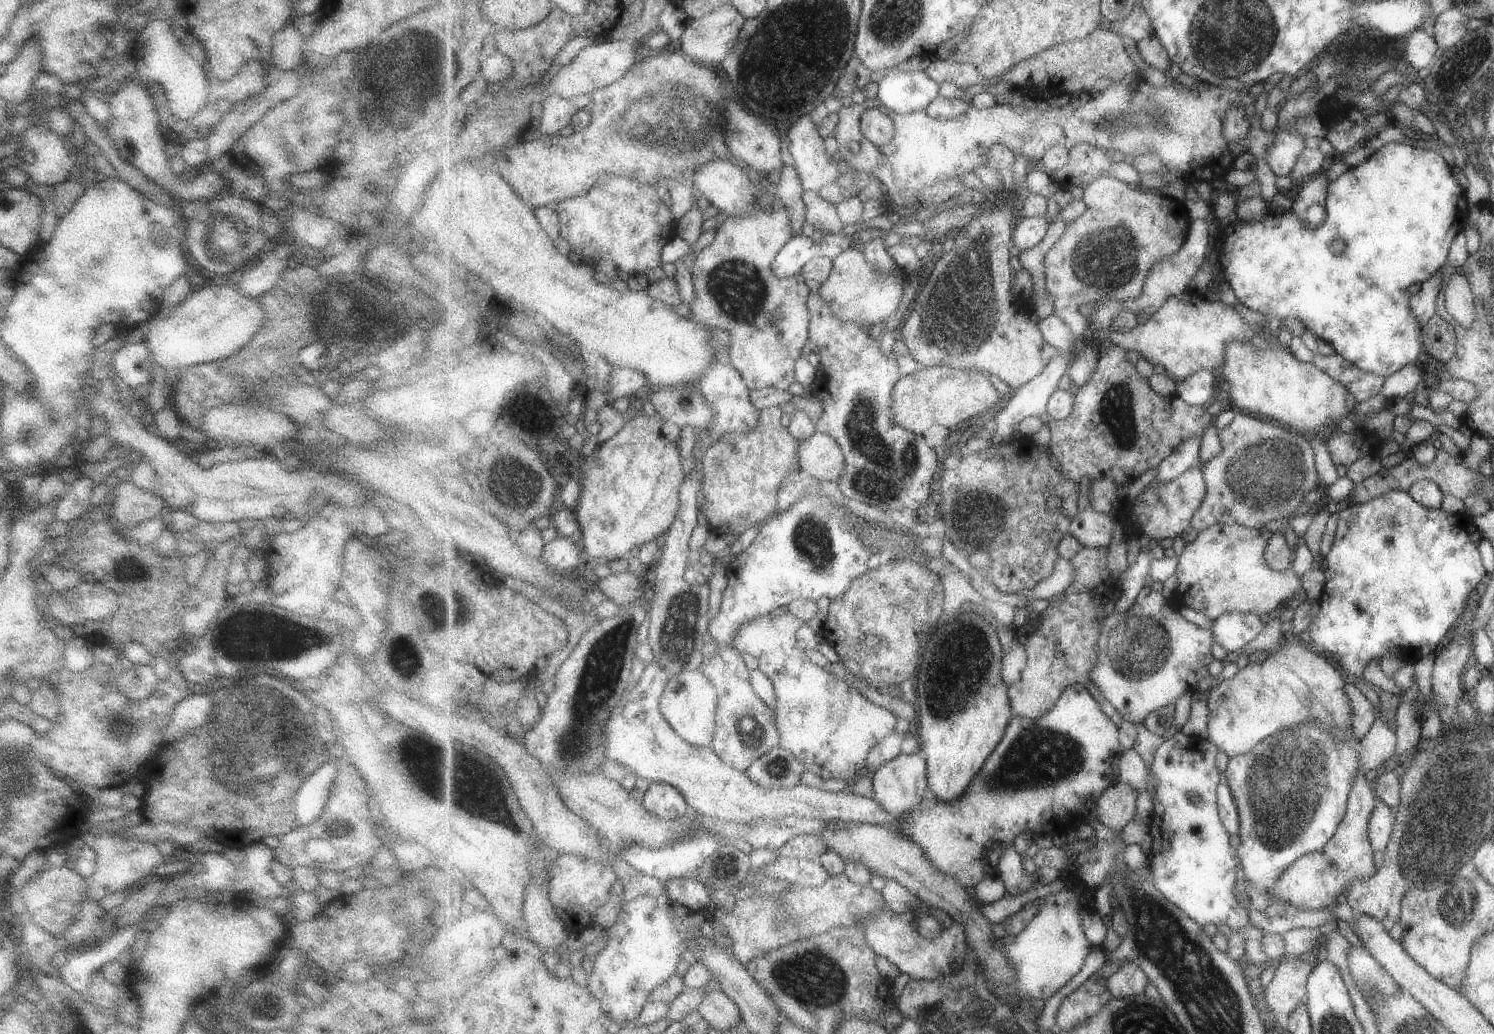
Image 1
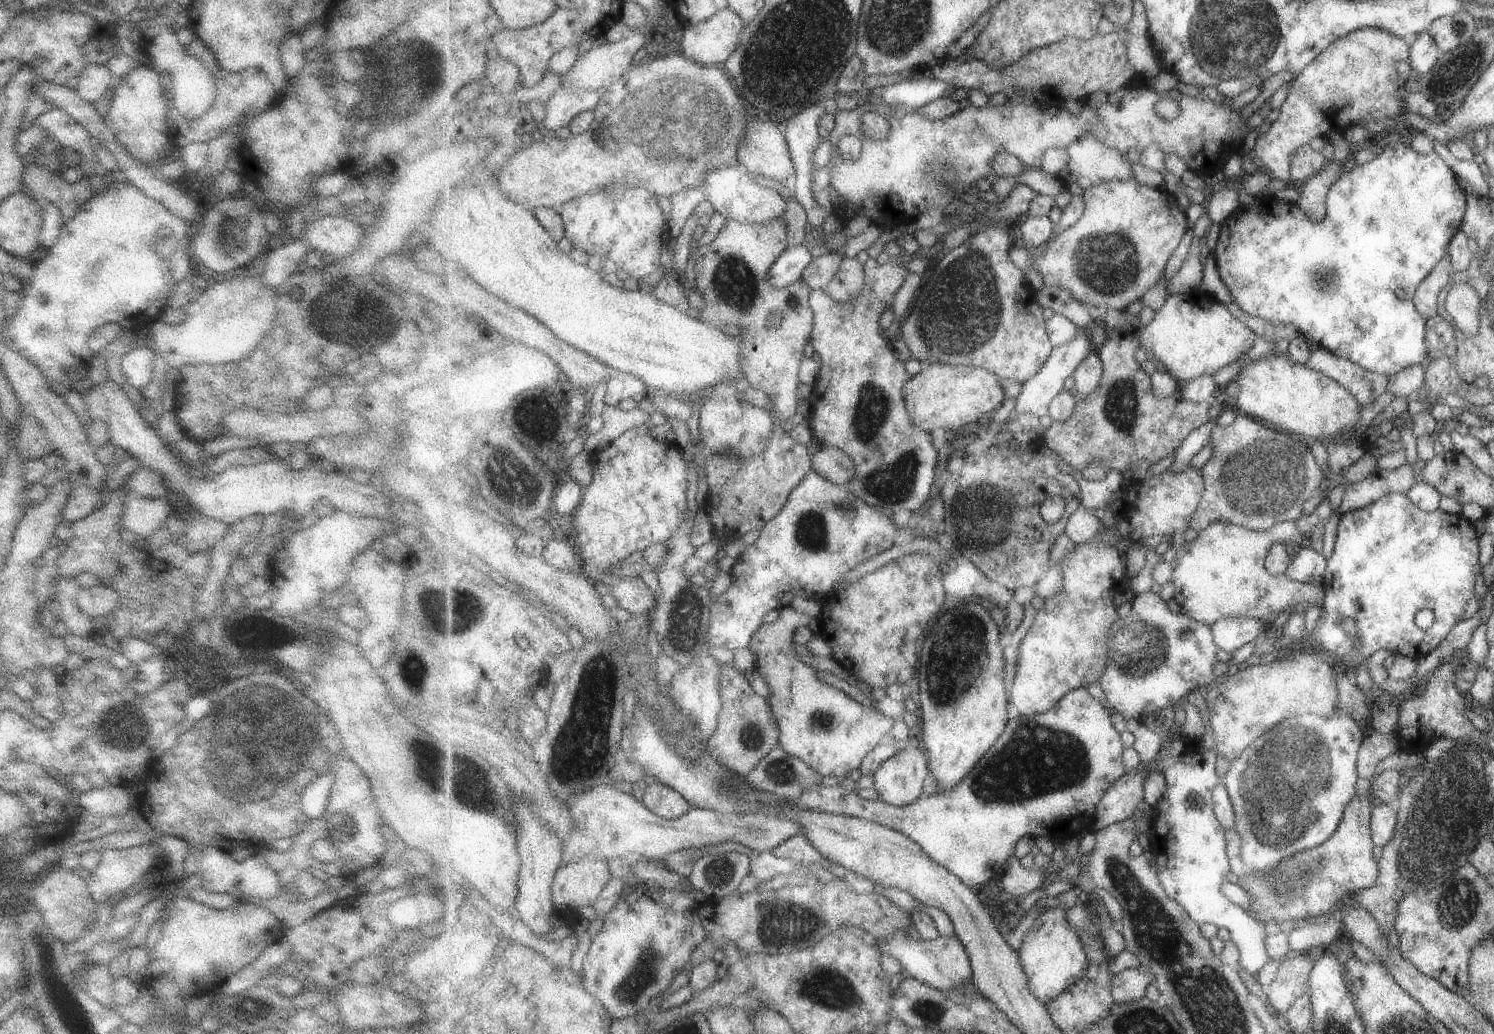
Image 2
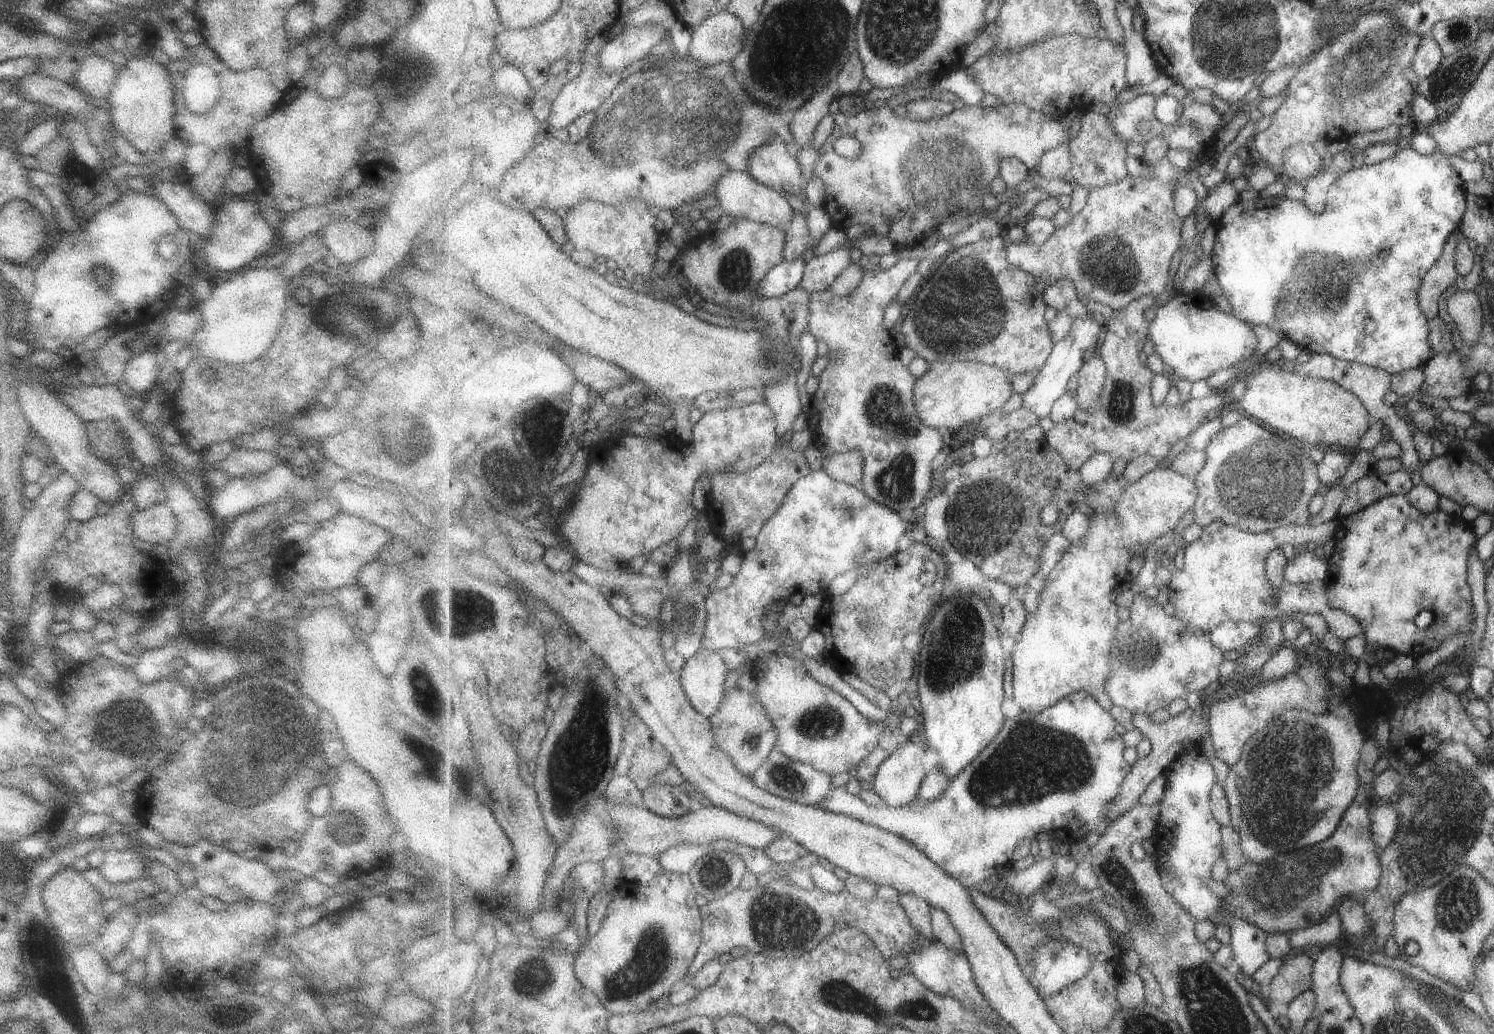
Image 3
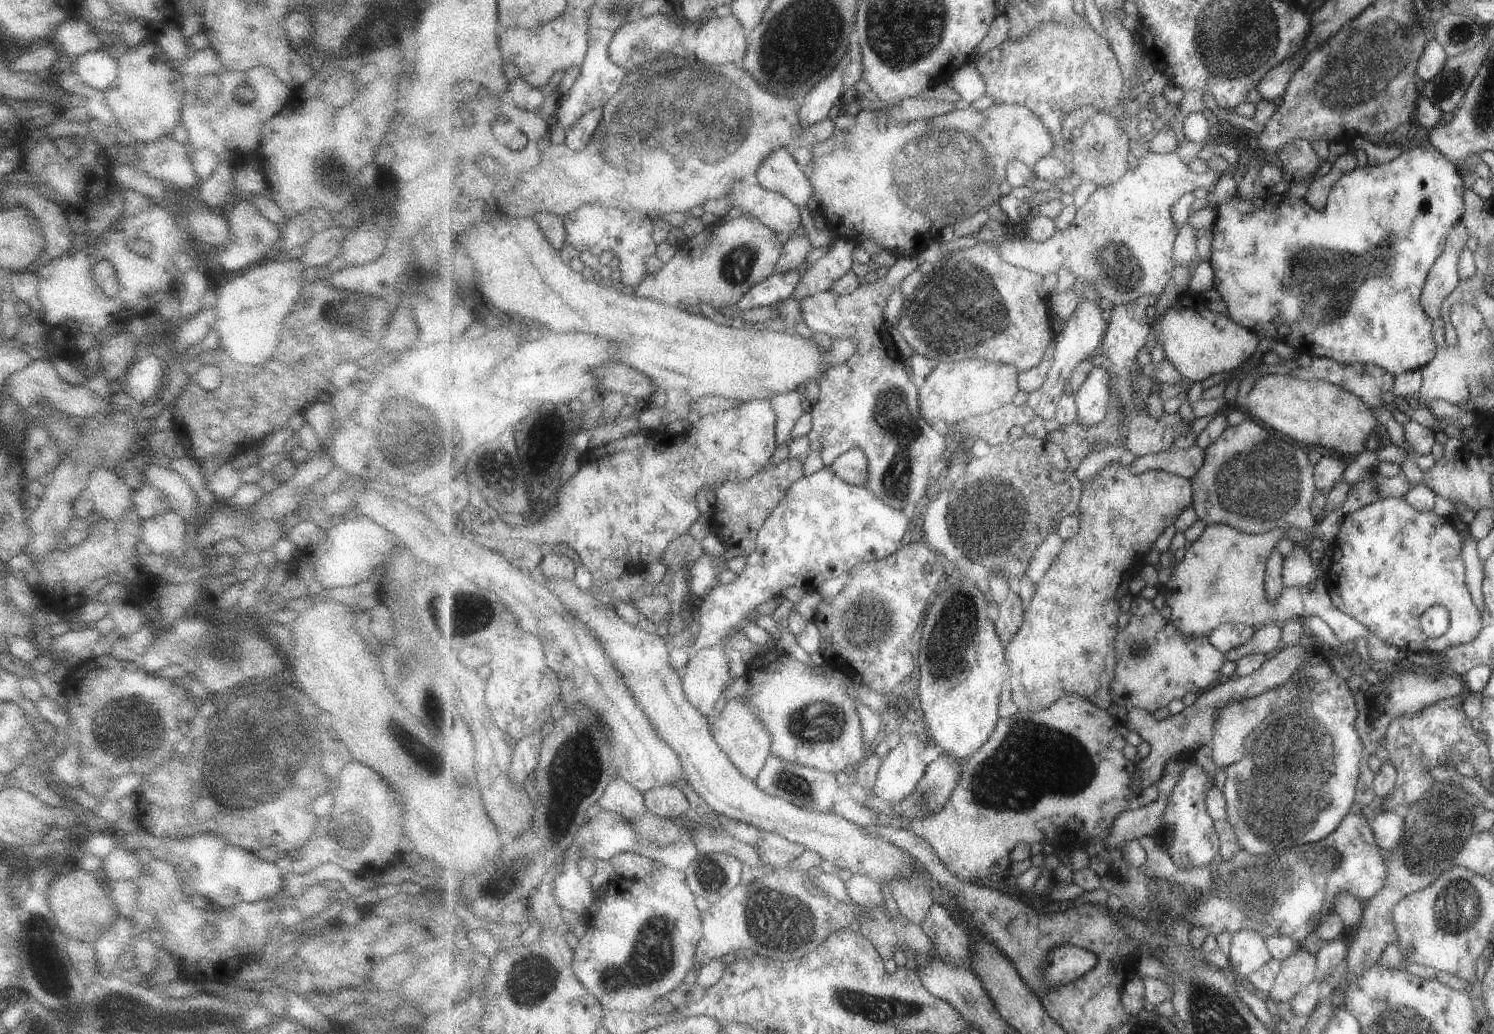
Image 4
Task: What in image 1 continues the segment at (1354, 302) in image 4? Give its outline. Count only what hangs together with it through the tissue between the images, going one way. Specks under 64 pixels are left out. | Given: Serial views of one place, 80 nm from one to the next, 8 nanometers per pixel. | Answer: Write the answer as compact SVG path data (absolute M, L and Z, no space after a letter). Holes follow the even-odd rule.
M1396 142L1385 144L1379 150L1371 153L1362 163L1349 167L1340 177L1335 179L1328 188L1328 200L1325 205L1327 217L1318 227L1310 227L1308 224L1299 222L1298 216L1291 214L1290 211L1283 214L1281 211L1276 211L1269 204L1263 216L1250 221L1237 220L1228 227L1223 228L1218 239L1218 255L1222 278L1233 290L1239 302L1247 308L1259 311L1268 318L1278 318L1281 322L1288 319L1289 316L1300 320L1305 328L1312 330L1319 339L1331 343L1331 346L1339 355L1359 370L1384 377L1392 375L1395 371L1399 371L1401 367L1407 367L1408 364L1417 362L1417 356L1422 350L1420 326L1409 310L1408 300L1410 294L1408 288L1412 284L1422 283L1427 280L1429 276L1445 264L1449 243L1470 222L1473 211L1469 208L1464 190L1451 177L1451 166L1438 152L1433 152L1430 149L1417 149ZM1338 238L1345 240L1345 254L1332 253L1331 244Z

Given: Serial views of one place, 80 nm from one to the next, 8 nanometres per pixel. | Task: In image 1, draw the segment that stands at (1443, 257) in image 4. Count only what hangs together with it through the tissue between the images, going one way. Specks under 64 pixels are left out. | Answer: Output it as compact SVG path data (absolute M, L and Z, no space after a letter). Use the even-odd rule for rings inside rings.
M1439 268L1427 280L1420 283L1418 289L1409 297L1409 310L1420 328L1435 315L1434 304L1441 284Z

